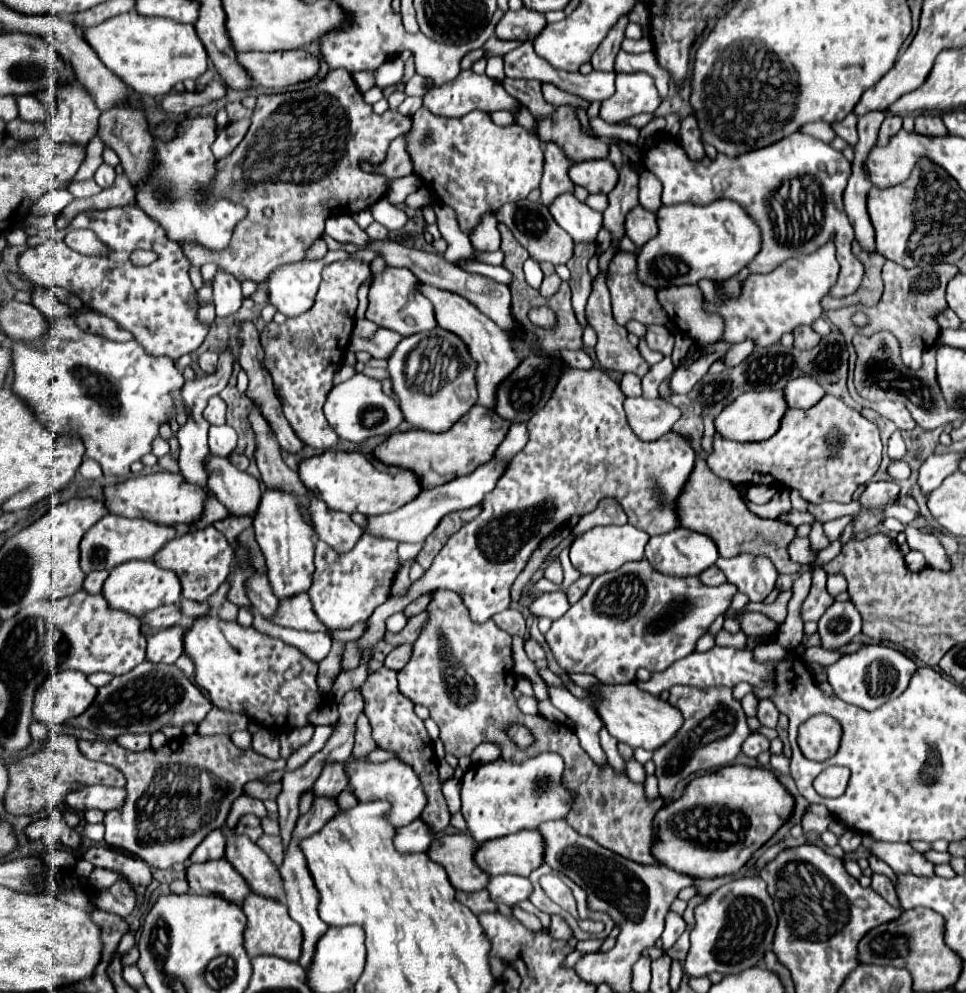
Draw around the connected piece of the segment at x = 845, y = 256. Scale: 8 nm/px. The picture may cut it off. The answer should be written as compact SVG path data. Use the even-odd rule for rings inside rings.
M796 131L794 135L788 135L786 139L780 139L770 147L744 153L736 159L730 159L720 153L716 159L704 157L702 161L690 161L678 141L666 139L648 149L642 161L644 167L662 181L664 205L698 205L726 197L738 201L760 225L762 249L746 269L742 269L738 275L724 283L724 291L728 291L730 295L740 293L742 279L746 279L746 275L768 273L790 257L796 257L800 253L812 253L814 249L824 245L832 233L836 243L836 257L842 269L838 283L832 287L830 295L848 297L860 287L864 267L850 249L854 241L854 229L842 205L842 193L846 189L852 169L840 151L832 149L820 139ZM782 185L786 185L788 191L780 193Z

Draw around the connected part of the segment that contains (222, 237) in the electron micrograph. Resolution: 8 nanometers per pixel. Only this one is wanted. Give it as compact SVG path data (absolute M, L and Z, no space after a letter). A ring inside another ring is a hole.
M214 117L186 119L178 125L176 137L170 141L154 139L154 165L144 183L136 185L136 207L150 219L164 227L166 235L178 245L198 245L210 251L222 251L232 239L232 231L238 221L246 217L246 209L228 199L208 203L208 185L216 175L216 157L212 155L212 143L216 139ZM186 163L186 175L182 179L182 165Z

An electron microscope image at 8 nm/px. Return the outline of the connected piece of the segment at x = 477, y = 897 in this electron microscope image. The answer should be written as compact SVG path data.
M486 889L484 891L476 891L476 893L462 893L462 891L458 891L456 897L458 897L460 903L464 903L466 907L470 907L470 911L474 915L480 915L484 911L496 911L498 909L496 903L490 899L490 893Z

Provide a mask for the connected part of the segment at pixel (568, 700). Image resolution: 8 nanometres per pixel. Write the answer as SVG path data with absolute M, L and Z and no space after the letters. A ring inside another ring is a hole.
M548 687L548 697L554 707L558 707L566 717L576 723L574 733L580 739L580 745L598 765L606 765L606 753L600 747L598 731L602 729L602 721L594 709L594 697L576 699L568 689Z

